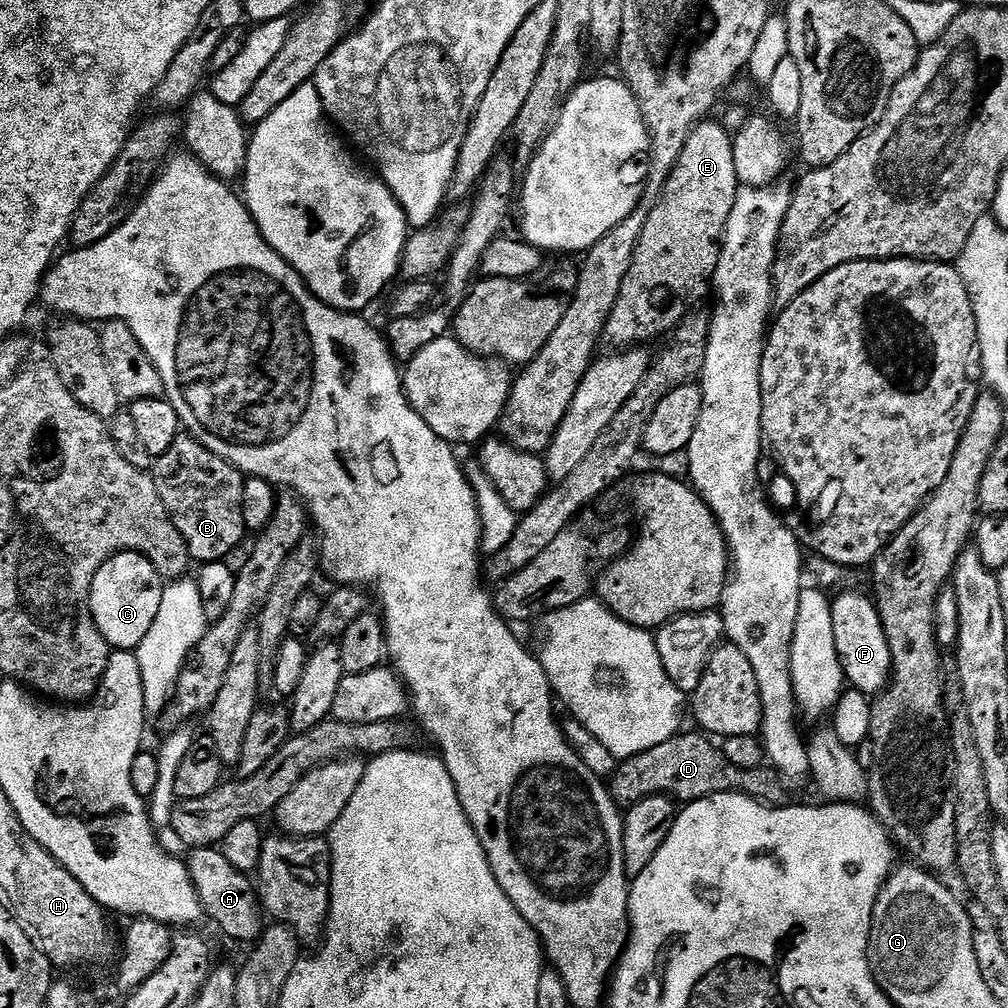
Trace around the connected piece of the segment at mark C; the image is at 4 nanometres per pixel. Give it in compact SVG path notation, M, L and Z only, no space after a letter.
M120 552L111 556L98 574L94 574L92 589L88 592L90 619L100 631L101 641L113 650L134 650L146 638L158 609L162 606L162 594L166 587L158 570L145 556L137 552Z

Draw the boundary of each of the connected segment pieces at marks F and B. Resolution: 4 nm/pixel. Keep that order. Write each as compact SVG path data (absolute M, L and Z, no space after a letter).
M844 592L832 600L834 614L834 646L838 646L838 658L845 681L855 691L875 697L888 687L892 674L890 642L886 642L886 630L880 621L875 603L860 592Z
M182 434L166 450L166 454L157 457L152 467L152 477L158 486L159 497L170 514L171 521L177 526L186 542L187 550L197 563L219 563L228 558L228 554L246 537L247 528L242 522L242 486L245 475L232 464L210 450L206 450L192 436Z

